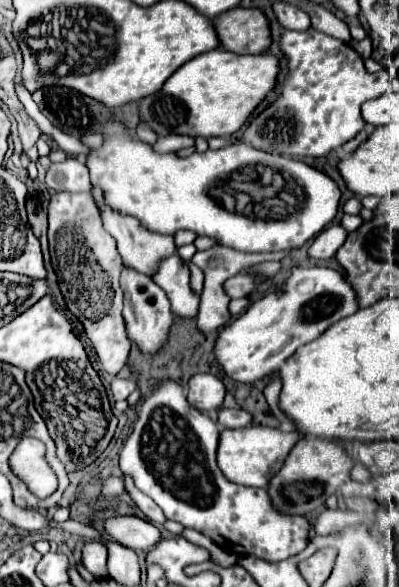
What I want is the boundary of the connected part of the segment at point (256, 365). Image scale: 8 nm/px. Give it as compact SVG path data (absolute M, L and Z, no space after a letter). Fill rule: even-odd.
M294 268L292 276L274 292L266 294L262 300L254 302L252 306L248 306L248 310L238 316L234 322L230 322L218 336L216 340L216 360L218 364L224 368L224 372L238 380L238 382L256 382L260 378L272 376L282 362L294 354L298 350L298 346L312 342L316 336L320 336L324 330L328 330L334 322L352 316L358 310L358 294L356 290L352 290L350 282L332 268Z

